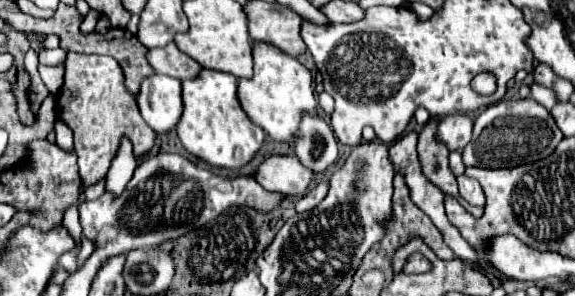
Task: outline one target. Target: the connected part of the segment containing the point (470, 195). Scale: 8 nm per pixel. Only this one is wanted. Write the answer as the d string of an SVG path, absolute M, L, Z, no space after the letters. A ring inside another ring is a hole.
M458 176L458 190L460 190L460 196L472 204L472 206L484 206L486 204L486 196L484 196L484 190L480 188L478 180L470 178L470 176Z

